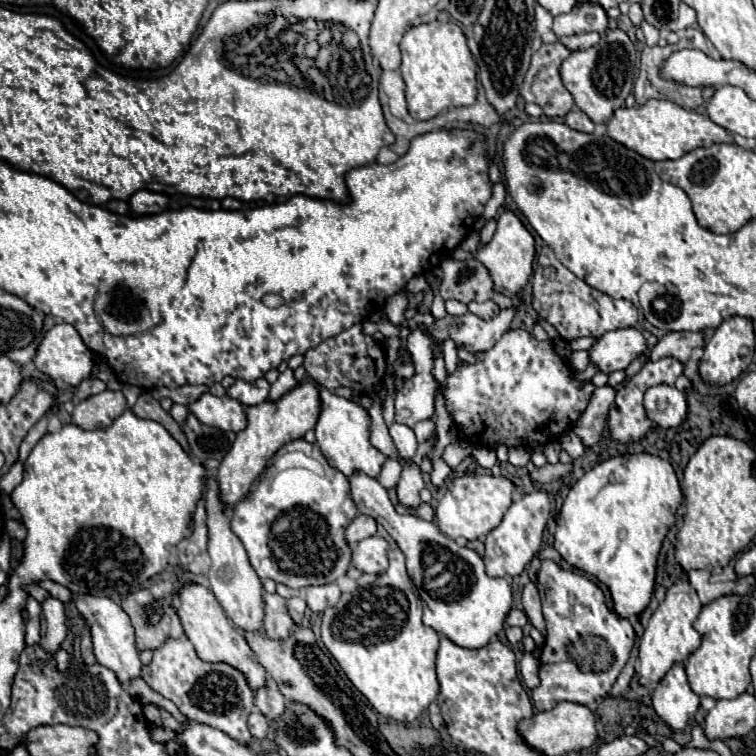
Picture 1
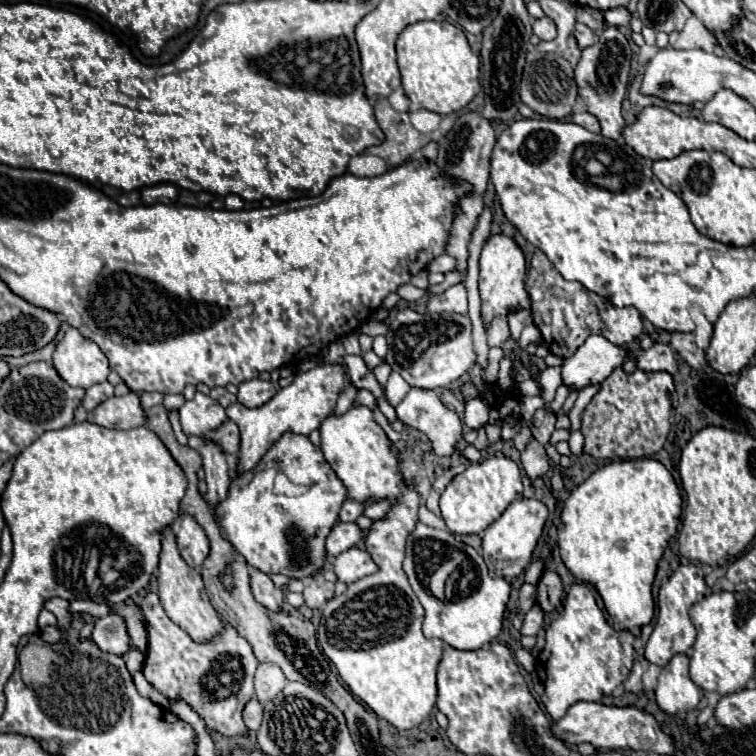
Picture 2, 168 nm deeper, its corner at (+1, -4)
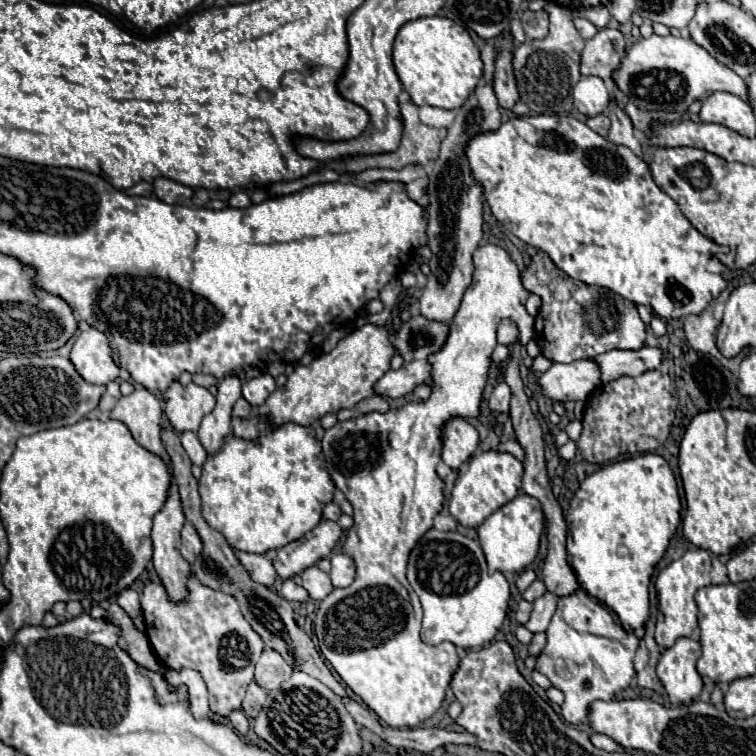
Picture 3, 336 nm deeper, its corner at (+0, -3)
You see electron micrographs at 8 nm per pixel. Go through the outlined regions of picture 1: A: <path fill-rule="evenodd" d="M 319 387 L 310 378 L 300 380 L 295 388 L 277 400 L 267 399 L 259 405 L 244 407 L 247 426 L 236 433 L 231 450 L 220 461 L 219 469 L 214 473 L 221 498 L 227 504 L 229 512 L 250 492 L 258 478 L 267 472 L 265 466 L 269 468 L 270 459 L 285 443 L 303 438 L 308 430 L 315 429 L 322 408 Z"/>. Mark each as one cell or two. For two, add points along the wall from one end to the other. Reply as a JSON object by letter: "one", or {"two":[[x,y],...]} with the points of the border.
{"A":"one"}

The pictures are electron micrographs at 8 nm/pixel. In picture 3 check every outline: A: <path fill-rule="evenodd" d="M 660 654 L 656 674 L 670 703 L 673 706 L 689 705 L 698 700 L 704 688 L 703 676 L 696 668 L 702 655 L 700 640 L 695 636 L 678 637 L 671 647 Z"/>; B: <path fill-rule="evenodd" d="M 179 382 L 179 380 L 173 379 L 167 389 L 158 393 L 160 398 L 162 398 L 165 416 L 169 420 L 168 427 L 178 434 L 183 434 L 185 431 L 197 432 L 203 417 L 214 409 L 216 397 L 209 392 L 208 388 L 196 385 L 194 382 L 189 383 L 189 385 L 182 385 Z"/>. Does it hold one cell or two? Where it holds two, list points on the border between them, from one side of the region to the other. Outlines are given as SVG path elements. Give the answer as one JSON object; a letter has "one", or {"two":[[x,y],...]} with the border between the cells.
{"A":"one","B":"one"}

